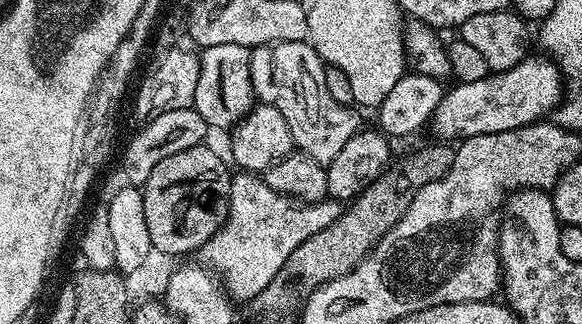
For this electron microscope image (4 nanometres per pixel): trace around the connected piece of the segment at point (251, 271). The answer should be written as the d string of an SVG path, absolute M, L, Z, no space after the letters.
M248 171L234 172L232 179L229 218L199 250L199 261L221 278L225 292L234 302L244 303L259 295L259 291L279 275L283 263L291 259L291 251L295 251L299 243L337 221L343 209L332 199L298 203L271 191L264 176Z

